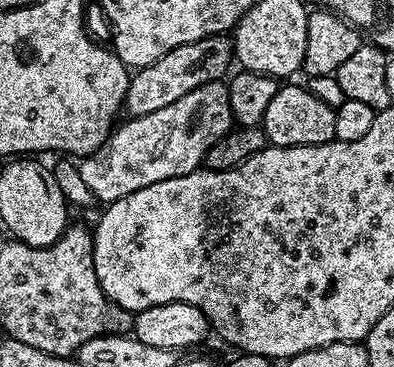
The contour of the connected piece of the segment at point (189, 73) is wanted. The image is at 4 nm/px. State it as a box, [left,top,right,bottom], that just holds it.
[126,34,233,119]

